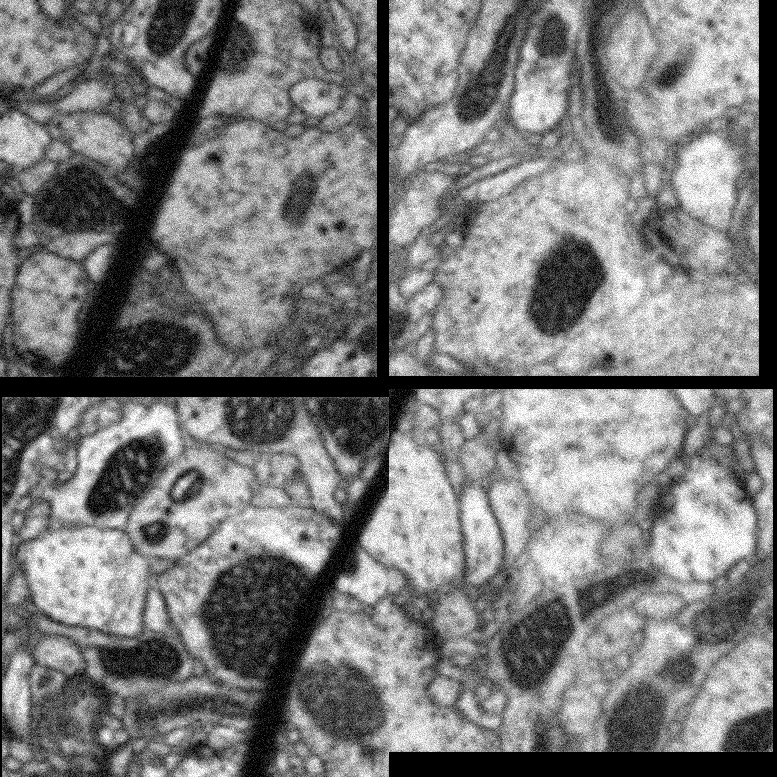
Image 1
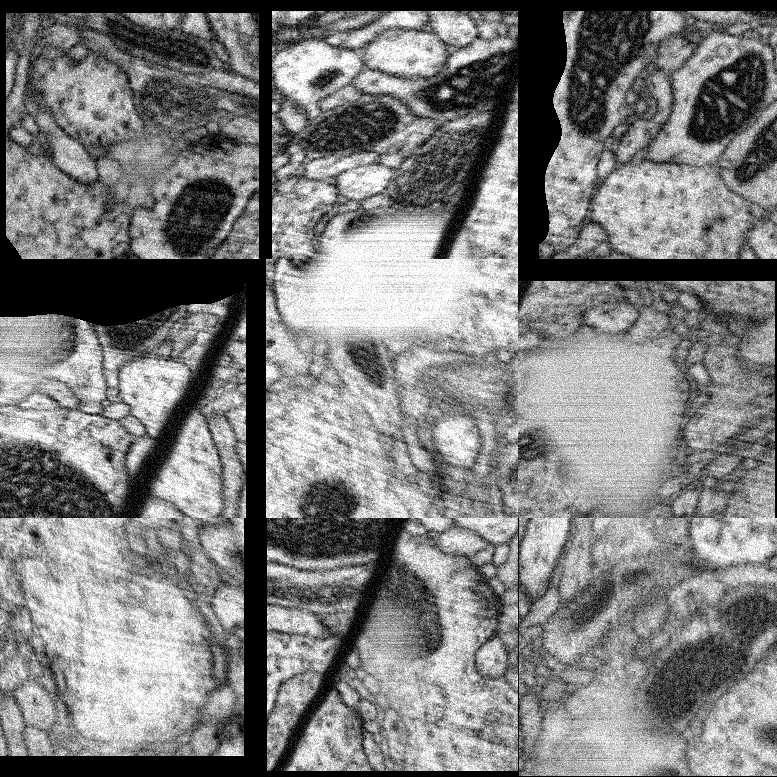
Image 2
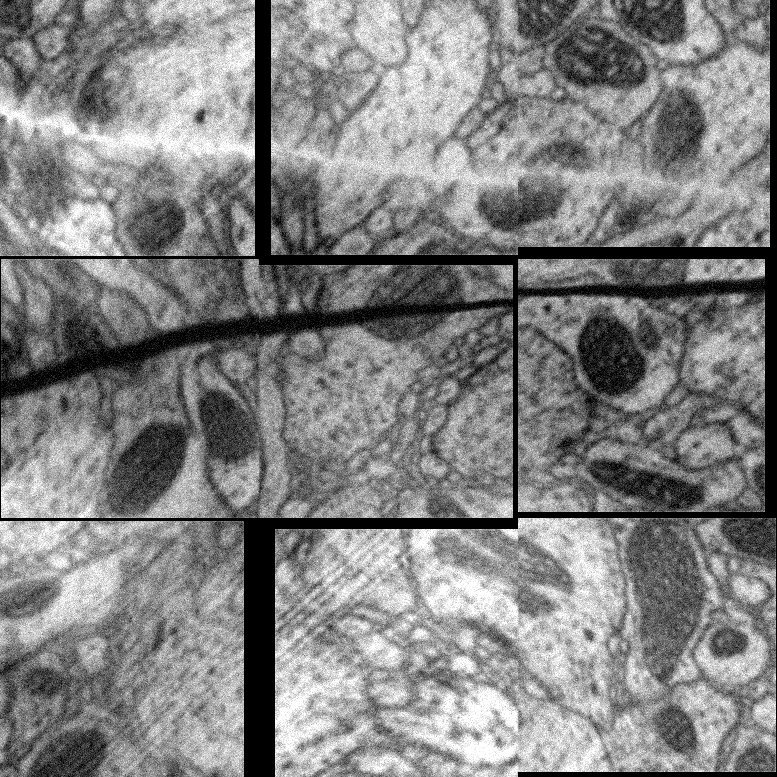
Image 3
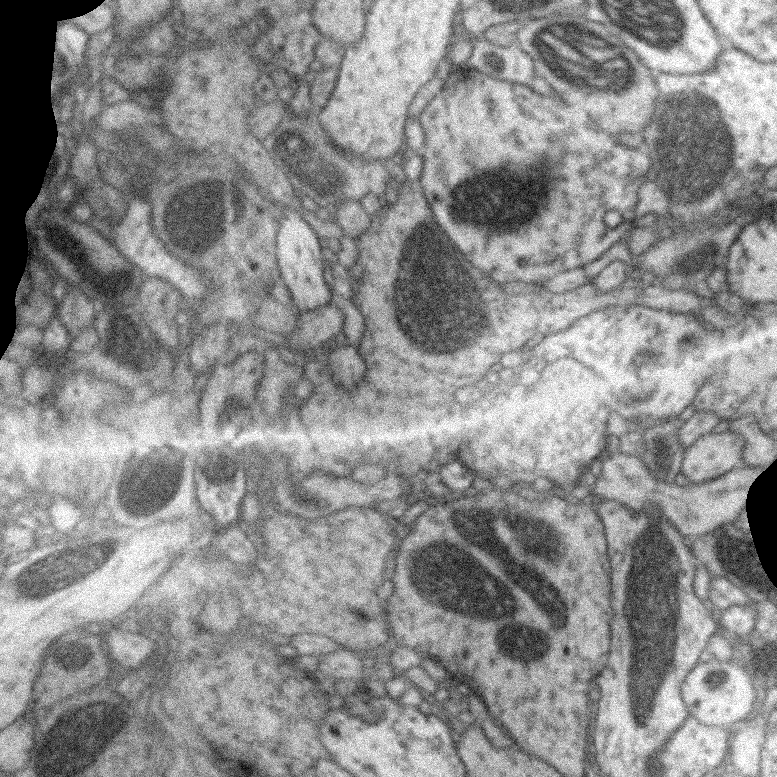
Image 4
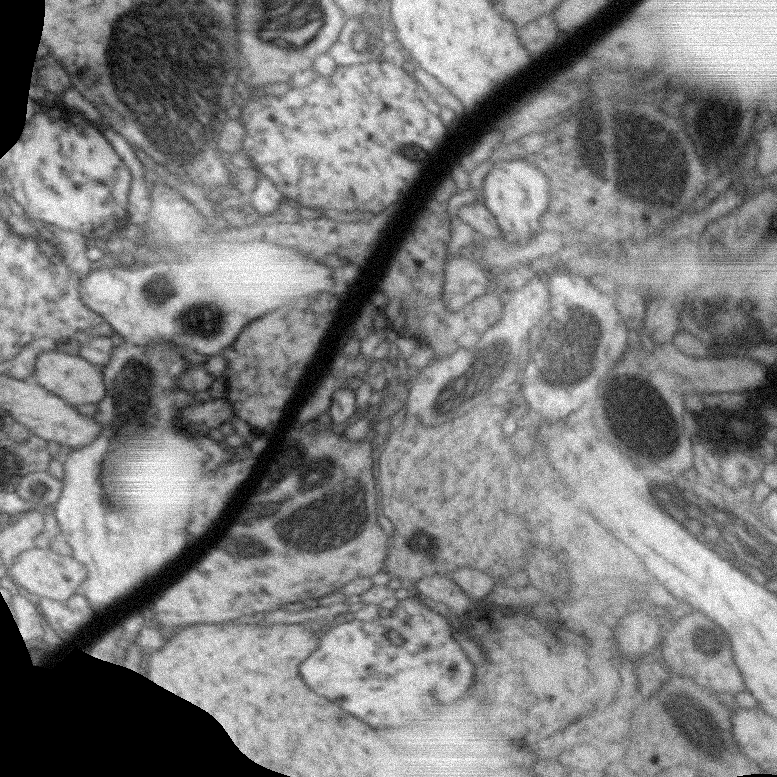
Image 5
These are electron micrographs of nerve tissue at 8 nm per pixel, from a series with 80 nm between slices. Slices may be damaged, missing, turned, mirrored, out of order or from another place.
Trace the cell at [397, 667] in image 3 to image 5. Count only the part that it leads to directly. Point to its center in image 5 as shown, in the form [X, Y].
[442, 589]

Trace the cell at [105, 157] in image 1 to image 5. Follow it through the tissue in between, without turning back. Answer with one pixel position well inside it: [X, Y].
[68, 377]

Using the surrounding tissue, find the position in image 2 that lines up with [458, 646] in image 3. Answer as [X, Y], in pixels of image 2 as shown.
[660, 492]

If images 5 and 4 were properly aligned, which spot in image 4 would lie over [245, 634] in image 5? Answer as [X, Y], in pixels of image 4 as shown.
[514, 751]

